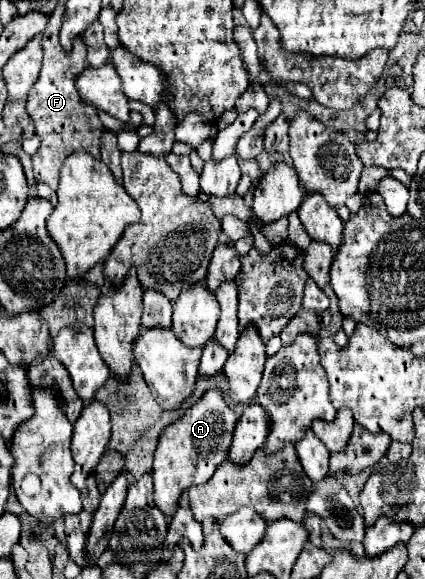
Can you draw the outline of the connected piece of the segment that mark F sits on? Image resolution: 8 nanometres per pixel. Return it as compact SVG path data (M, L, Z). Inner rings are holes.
M45 32L40 44L44 48L44 64L40 70L40 78L28 94L26 104L28 116L34 122L36 136L42 142L38 152L32 156L32 168L36 182L44 182L52 190L56 190L62 162L76 150L84 150L94 158L100 158L100 136L108 128L102 124L98 112L88 106L76 92L76 76L80 76L80 72L86 68L86 46L82 38L74 40L74 48L70 54L62 50L58 35Z

